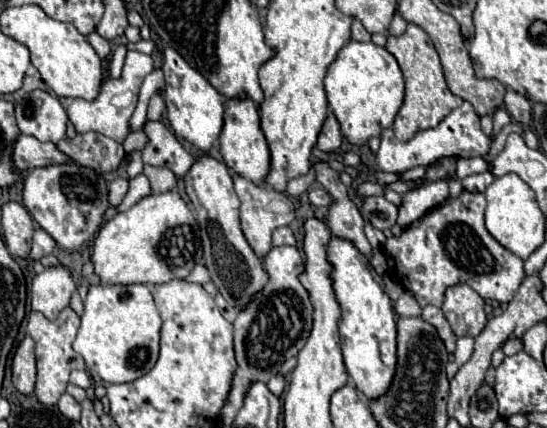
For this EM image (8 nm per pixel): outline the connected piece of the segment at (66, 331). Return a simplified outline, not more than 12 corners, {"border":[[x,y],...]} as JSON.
{"border":[[65,307],[55,321],[31,313],[35,399],[55,405],[69,373],[85,369],[73,351],[79,317]]}

